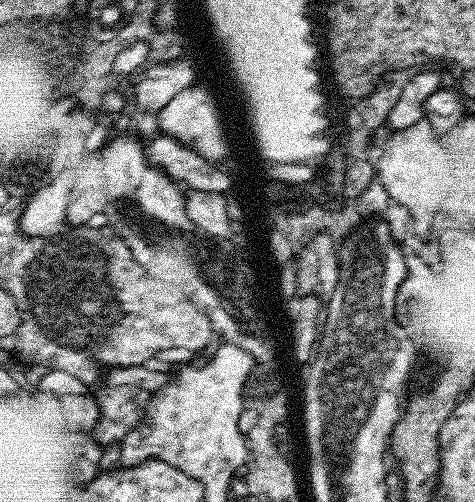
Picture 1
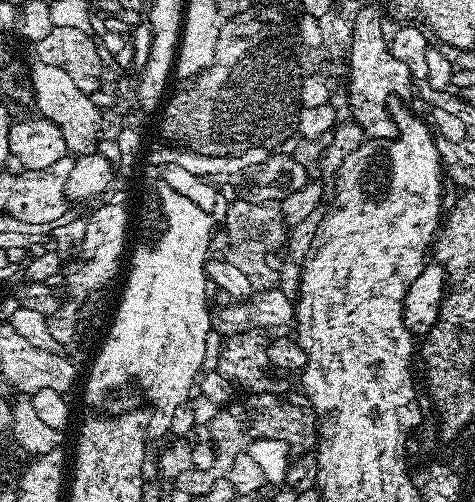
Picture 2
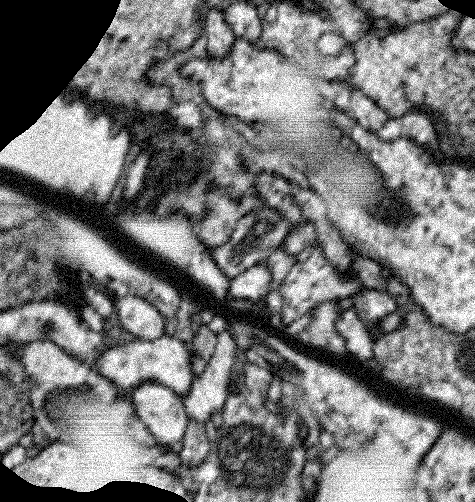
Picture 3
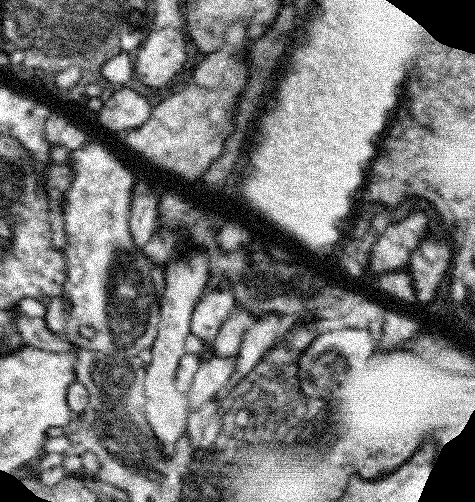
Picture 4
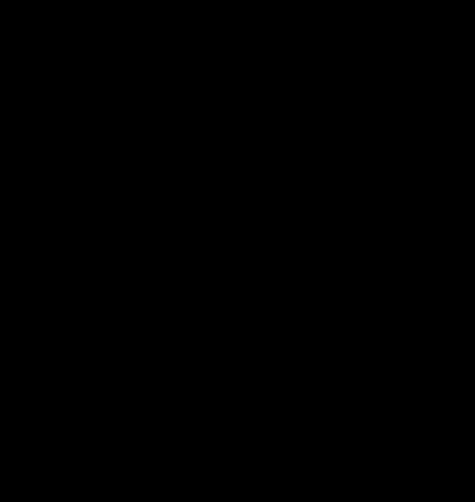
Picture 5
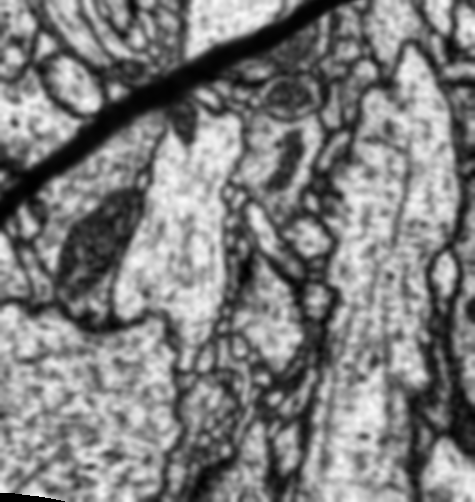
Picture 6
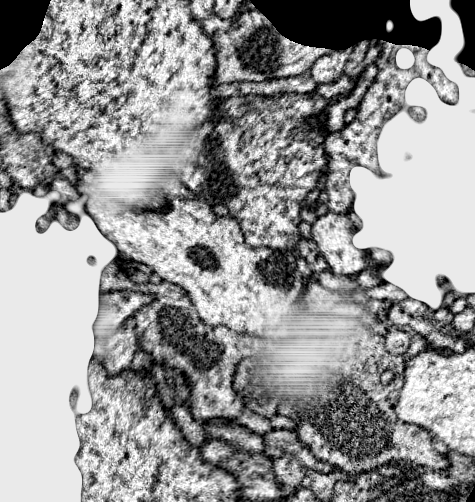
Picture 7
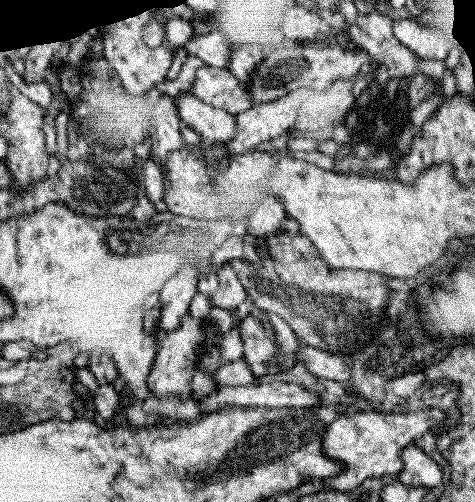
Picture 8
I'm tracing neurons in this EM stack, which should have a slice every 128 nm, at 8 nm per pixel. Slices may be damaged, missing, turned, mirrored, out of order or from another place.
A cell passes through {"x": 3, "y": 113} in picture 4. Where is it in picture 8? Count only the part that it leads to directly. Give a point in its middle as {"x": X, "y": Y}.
{"x": 216, "y": 128}

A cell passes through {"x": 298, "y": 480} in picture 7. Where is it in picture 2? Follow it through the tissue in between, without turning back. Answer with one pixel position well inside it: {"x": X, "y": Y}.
{"x": 314, "y": 121}

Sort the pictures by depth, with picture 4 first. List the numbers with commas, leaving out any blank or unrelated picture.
4, 1, 3, 8, 2, 6, 7

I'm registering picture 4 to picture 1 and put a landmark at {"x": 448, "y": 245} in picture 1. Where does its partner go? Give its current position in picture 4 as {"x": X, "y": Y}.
{"x": 403, "y": 346}

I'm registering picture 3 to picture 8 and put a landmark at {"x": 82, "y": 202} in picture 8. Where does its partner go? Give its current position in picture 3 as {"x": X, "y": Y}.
{"x": 306, "y": 419}

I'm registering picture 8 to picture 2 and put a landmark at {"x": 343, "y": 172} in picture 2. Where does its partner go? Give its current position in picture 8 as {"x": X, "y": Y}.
{"x": 301, "y": 403}

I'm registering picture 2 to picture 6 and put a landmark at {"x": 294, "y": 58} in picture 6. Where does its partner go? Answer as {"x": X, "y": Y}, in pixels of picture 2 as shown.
{"x": 266, "y": 127}

